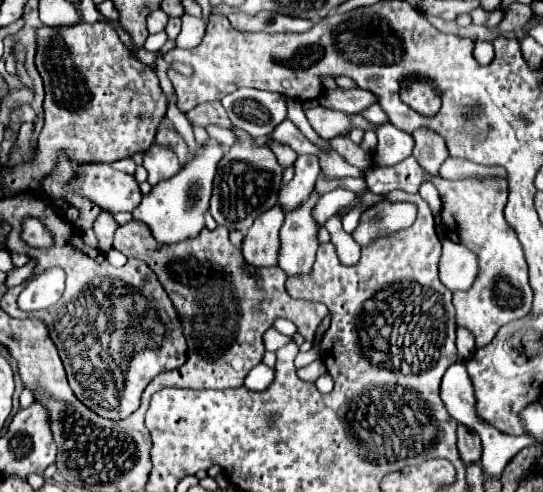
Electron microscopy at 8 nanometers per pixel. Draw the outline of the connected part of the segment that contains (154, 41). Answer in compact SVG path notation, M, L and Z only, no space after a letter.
M161 31L161 33L149 35L143 47L145 47L147 51L157 51L157 49L161 49L161 47L165 45L165 41L167 41L167 35L165 35L165 31Z

